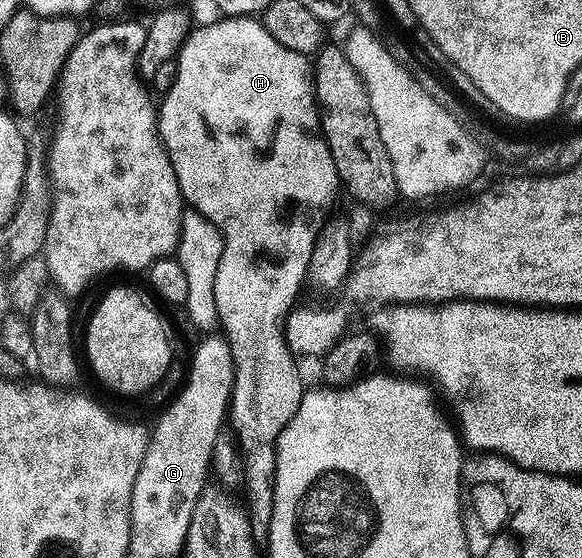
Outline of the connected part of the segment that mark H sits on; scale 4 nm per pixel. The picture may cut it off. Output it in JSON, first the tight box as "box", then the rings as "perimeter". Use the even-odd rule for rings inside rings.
{"box":[158,17,341,536],"perimeter":[[[226,17],[216,18],[216,23],[207,23],[204,27],[196,26],[183,43],[175,63],[175,80],[173,85],[162,96],[158,104],[159,112],[159,135],[163,138],[163,144],[171,158],[173,173],[177,173],[177,185],[183,194],[183,202],[188,208],[204,215],[209,221],[213,221],[215,228],[223,235],[223,252],[221,253],[221,265],[217,265],[217,277],[213,280],[213,298],[217,301],[217,317],[222,336],[227,340],[235,366],[235,388],[231,391],[231,405],[229,408],[229,423],[235,428],[235,437],[238,450],[243,458],[243,480],[242,486],[247,486],[249,501],[247,500],[248,512],[252,516],[252,526],[258,536],[266,536],[271,529],[271,518],[273,517],[273,501],[275,500],[275,443],[279,434],[293,421],[297,409],[303,400],[305,384],[299,376],[297,356],[291,351],[287,343],[287,317],[296,306],[295,298],[299,290],[305,287],[307,270],[309,269],[309,257],[315,248],[315,242],[319,236],[320,229],[332,214],[331,206],[335,203],[339,191],[341,195],[341,184],[339,174],[333,165],[331,151],[327,148],[327,142],[323,139],[323,132],[319,125],[319,105],[315,102],[315,72],[313,63],[308,56],[297,53],[293,49],[285,49],[273,33],[263,28],[258,18],[248,17],[245,19],[229,19]]]}

